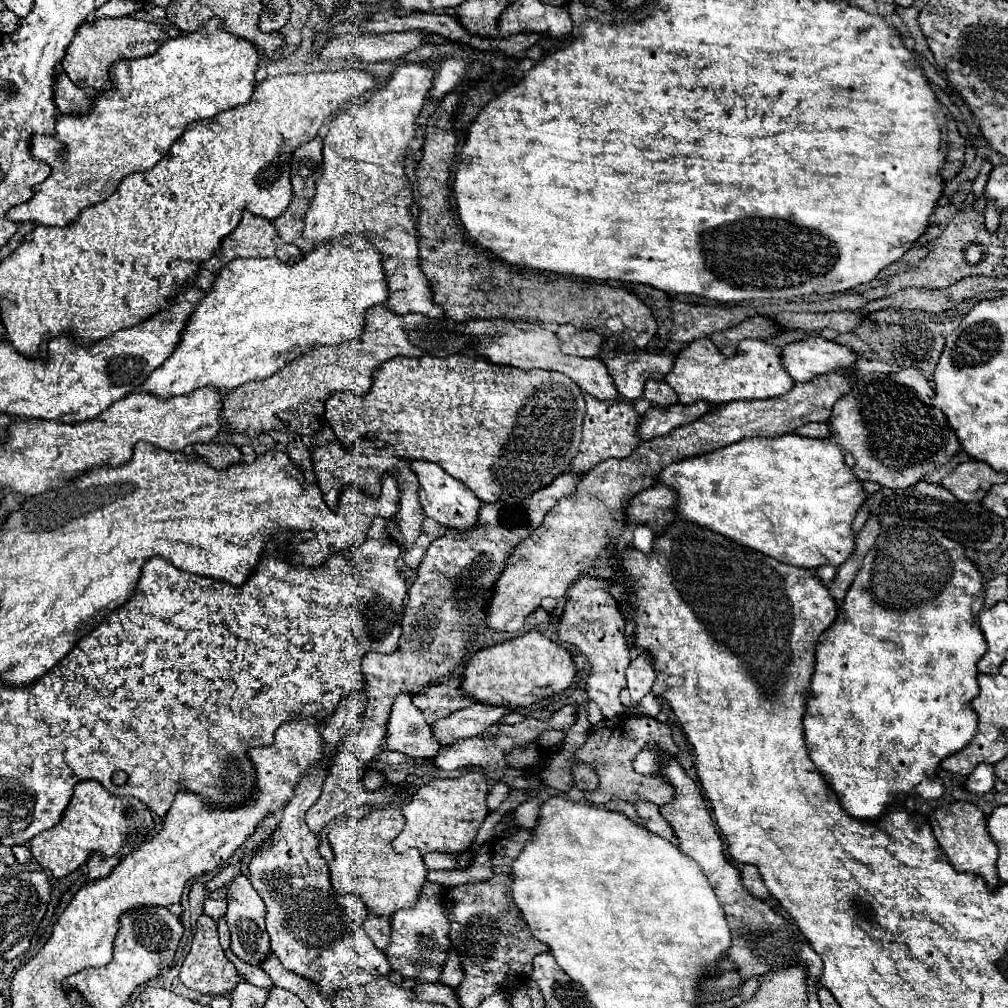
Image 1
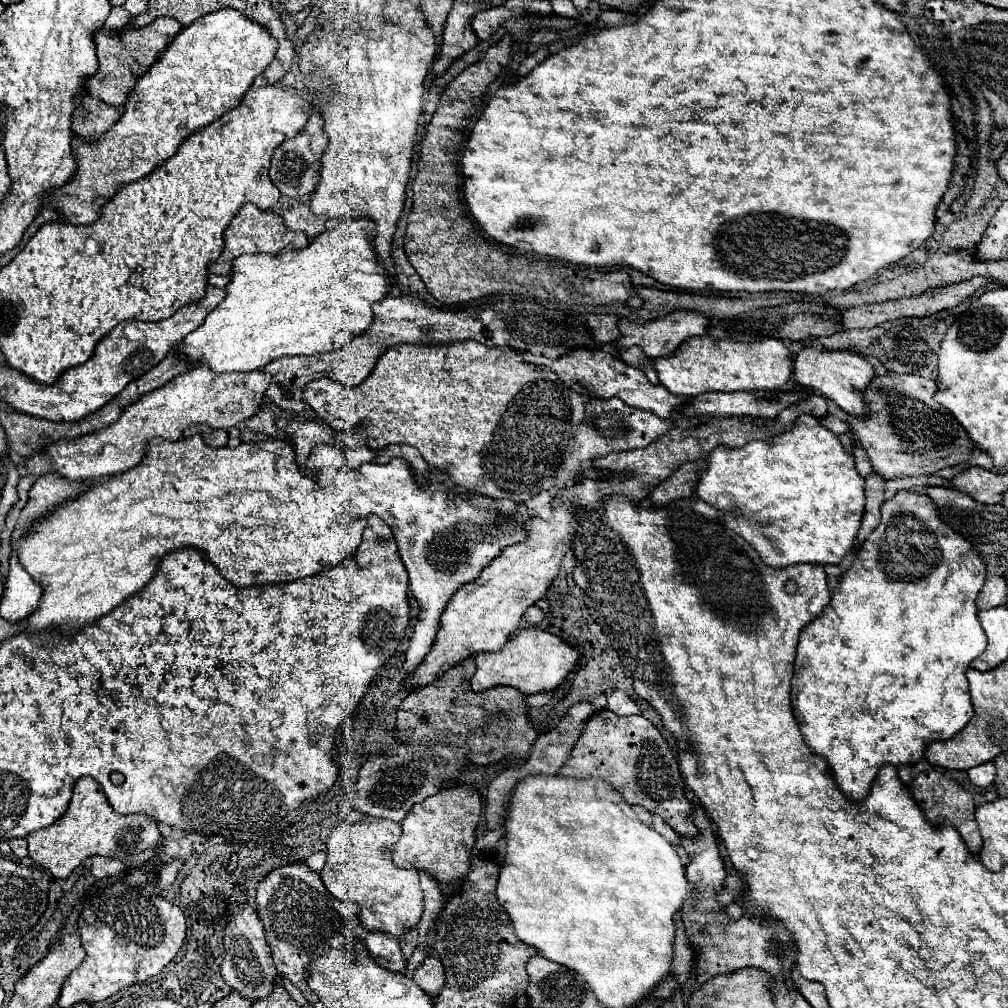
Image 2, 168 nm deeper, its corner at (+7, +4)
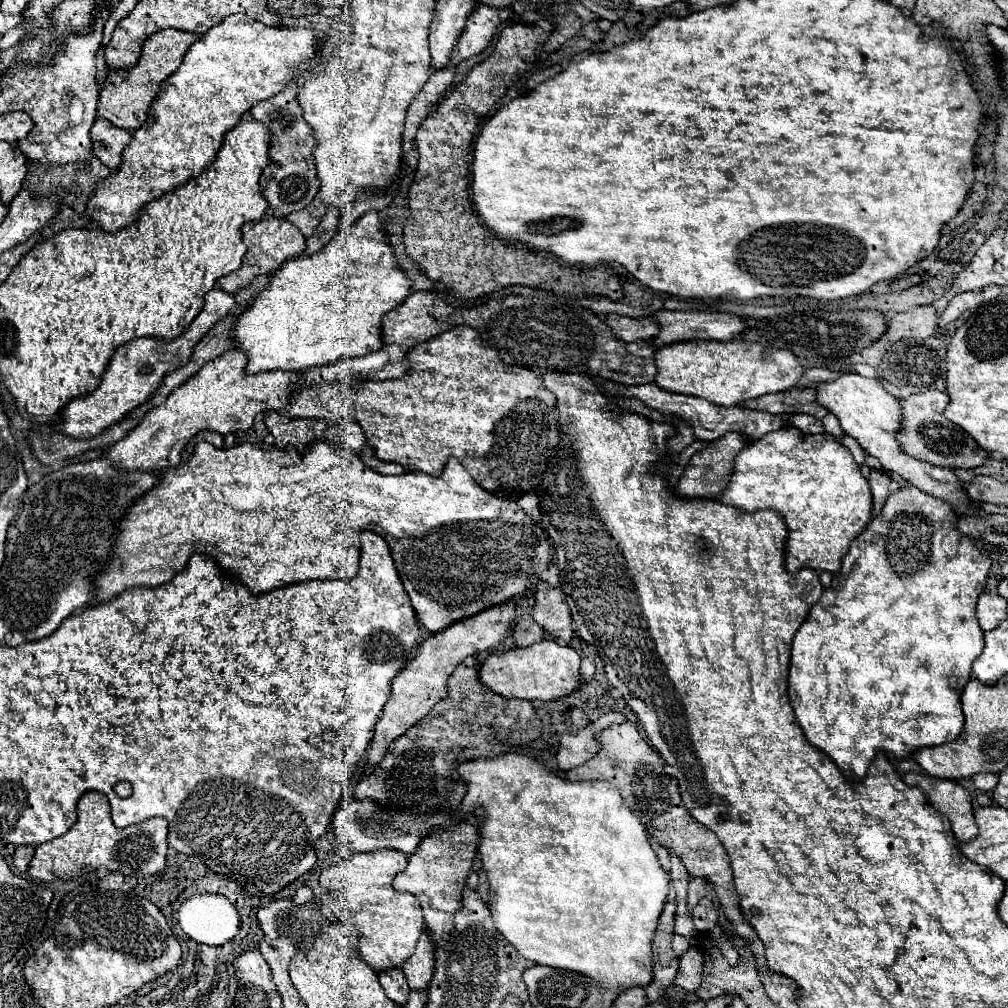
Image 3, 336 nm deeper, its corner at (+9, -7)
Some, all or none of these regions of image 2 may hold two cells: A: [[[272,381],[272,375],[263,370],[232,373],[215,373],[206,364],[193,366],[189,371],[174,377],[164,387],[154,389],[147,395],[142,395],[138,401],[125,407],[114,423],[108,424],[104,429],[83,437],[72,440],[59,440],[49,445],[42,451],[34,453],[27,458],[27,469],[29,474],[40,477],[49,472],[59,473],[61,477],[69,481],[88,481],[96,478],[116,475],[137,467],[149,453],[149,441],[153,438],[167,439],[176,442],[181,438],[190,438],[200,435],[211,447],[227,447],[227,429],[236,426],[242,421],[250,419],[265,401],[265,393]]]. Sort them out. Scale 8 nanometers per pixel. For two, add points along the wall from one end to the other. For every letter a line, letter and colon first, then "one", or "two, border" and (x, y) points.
A: two, border (226, 430), (198, 423), (188, 426), (182, 432), (183, 437)

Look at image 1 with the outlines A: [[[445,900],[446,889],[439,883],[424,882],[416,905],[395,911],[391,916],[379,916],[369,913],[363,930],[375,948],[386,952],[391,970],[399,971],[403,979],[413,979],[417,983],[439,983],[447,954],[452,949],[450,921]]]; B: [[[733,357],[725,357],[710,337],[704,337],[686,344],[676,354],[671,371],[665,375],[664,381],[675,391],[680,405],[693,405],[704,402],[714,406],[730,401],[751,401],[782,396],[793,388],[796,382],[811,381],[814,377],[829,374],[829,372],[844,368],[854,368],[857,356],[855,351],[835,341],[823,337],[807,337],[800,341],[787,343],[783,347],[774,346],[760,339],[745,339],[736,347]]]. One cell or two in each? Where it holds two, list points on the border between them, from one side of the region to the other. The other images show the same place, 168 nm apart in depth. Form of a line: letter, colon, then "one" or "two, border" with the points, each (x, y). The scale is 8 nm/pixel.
A: two, border (390, 916), (390, 934), (386, 951)
B: two, border (780, 348), (779, 354), (782, 366), (796, 381)

